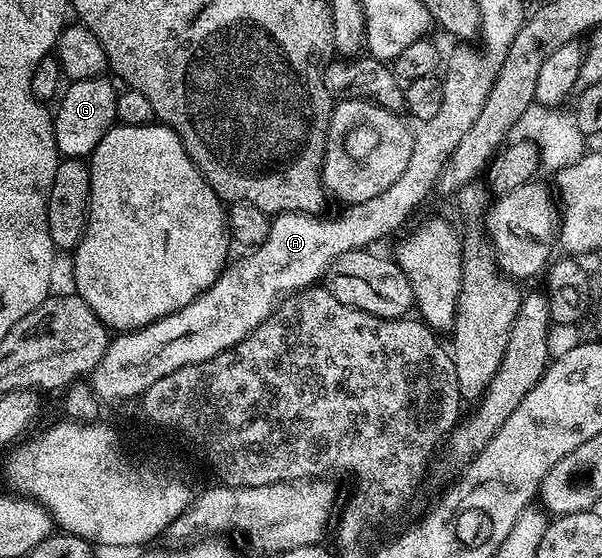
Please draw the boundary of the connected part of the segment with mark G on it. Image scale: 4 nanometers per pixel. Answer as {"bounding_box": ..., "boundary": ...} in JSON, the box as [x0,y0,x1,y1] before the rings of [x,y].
{"bounding_box":[52,77,117,159],"boundary":[[[107,77],[87,78],[77,82],[68,82],[63,87],[54,106],[52,127],[56,137],[56,148],[65,158],[87,159],[98,148],[102,136],[112,129],[116,122],[117,87],[107,82]]]}

